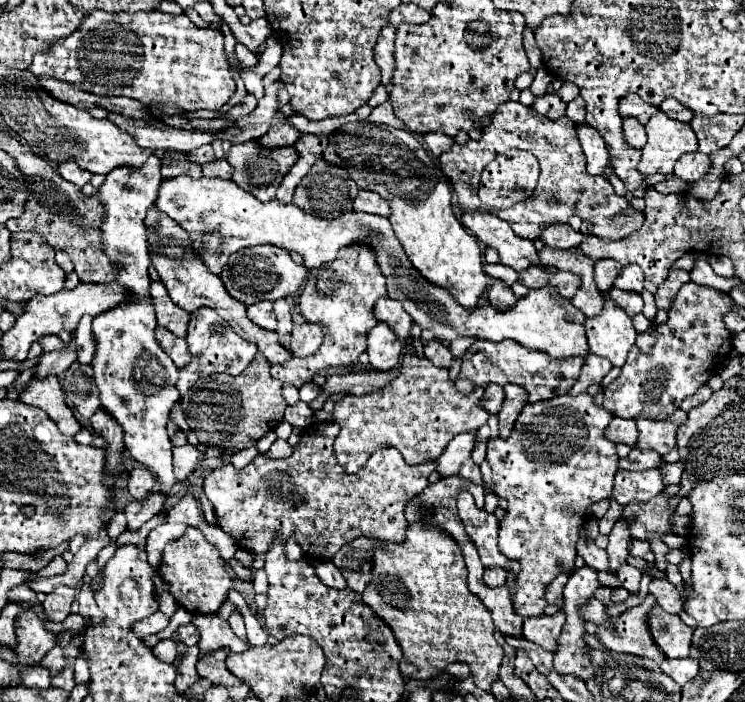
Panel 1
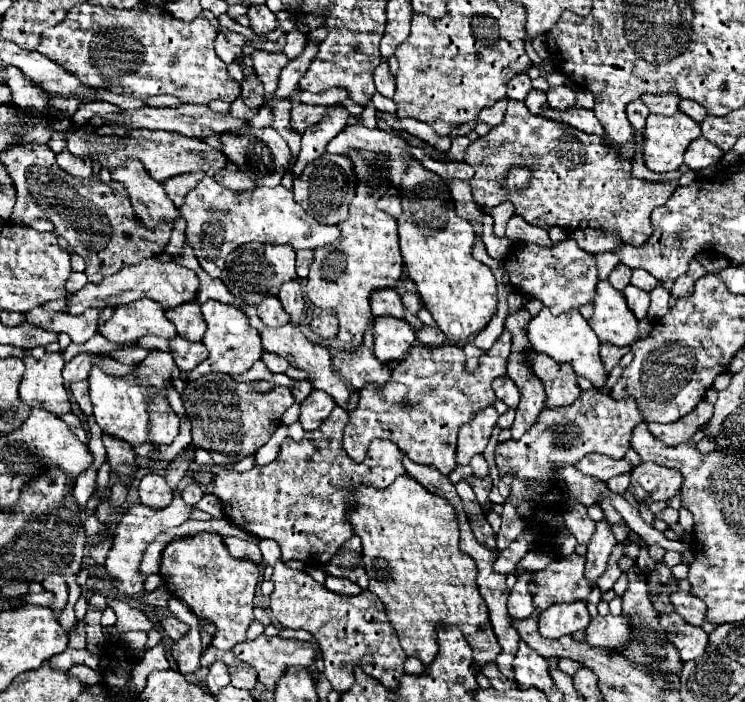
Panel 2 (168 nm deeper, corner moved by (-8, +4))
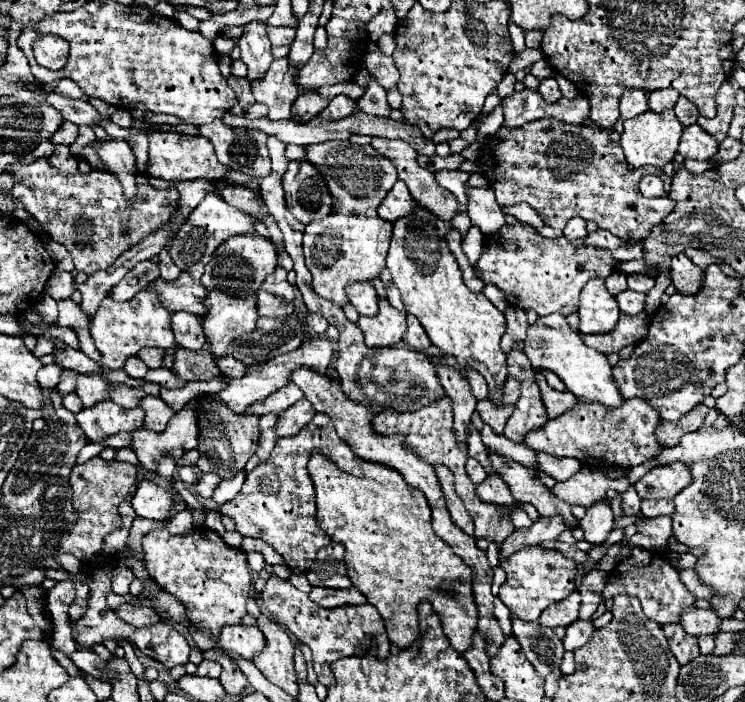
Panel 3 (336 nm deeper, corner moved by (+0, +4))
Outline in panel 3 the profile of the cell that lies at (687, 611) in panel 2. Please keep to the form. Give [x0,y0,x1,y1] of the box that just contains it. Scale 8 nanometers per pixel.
[681,607,721,637]

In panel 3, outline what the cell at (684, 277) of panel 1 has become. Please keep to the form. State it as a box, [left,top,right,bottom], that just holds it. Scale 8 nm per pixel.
[671,253,703,295]

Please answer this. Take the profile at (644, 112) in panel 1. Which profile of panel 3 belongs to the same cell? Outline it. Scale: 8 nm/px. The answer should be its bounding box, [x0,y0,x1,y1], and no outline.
[649,89,679,113]

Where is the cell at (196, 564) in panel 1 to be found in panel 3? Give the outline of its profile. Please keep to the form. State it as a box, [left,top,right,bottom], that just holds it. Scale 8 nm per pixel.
[143,527,249,641]

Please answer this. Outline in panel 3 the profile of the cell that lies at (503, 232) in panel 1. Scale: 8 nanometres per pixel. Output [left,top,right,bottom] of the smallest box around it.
[371,137,459,222]

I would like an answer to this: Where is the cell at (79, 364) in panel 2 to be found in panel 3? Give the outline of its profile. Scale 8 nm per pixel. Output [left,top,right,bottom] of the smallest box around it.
[37,363,65,389]

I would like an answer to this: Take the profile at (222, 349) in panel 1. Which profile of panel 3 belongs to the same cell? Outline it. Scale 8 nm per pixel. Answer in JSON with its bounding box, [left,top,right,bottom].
[201,293,257,357]

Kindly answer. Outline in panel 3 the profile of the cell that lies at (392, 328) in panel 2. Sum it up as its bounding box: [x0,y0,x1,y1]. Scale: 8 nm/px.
[357,301,405,347]

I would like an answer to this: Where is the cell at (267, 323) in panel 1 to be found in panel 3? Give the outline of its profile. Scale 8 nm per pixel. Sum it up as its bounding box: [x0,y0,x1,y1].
[257,291,293,319]

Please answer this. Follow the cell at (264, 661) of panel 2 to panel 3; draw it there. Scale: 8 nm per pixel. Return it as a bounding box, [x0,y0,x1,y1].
[219,625,265,661]

